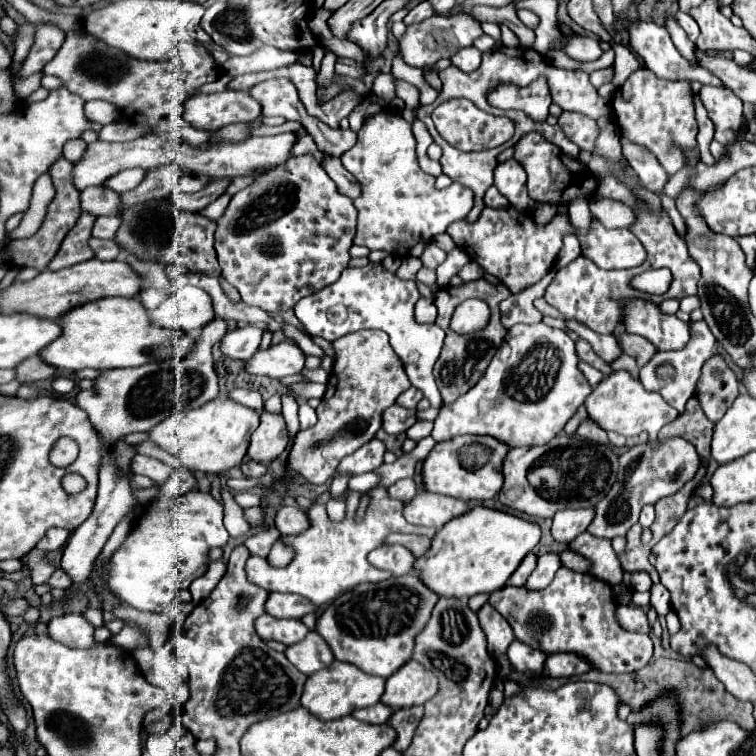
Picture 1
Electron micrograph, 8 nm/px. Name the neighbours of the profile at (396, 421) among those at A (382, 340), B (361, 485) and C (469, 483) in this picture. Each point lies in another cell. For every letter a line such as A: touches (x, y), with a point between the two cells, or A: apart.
A: touches (382, 414)
B: apart
C: apart

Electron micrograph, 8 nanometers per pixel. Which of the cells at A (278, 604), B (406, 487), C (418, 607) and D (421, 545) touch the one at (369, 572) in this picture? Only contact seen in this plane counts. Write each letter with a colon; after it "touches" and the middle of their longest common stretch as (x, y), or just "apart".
A: touches (297, 594)
B: touches (393, 498)
C: touches (377, 582)
D: touches (406, 533)

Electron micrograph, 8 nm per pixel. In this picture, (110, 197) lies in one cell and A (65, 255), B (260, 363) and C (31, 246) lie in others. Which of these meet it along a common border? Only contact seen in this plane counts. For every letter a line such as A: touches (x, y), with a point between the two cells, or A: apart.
A: touches (89, 213)
B: apart
C: touches (79, 202)

